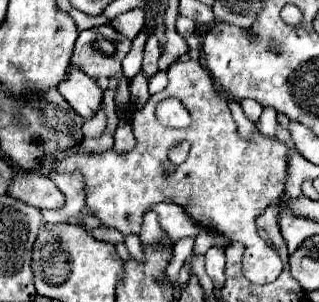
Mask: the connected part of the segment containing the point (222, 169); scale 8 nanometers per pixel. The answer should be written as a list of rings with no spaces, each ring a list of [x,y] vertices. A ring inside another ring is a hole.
[[[193,59],[187,63],[175,61],[169,65],[167,75],[169,75],[169,85],[161,93],[151,95],[141,109],[133,111],[131,127],[133,127],[133,135],[137,139],[133,149],[123,151],[123,153],[119,153],[115,149],[107,149],[103,153],[83,153],[83,151],[69,153],[65,157],[45,161],[49,165],[49,171],[51,173],[81,173],[83,175],[85,203],[93,211],[93,215],[101,221],[101,227],[117,229],[123,235],[129,235],[129,233],[139,235],[143,215],[147,211],[151,211],[153,205],[163,203],[163,201],[175,203],[175,205],[181,205],[197,225],[203,225],[205,229],[215,231],[215,233],[223,233],[231,241],[241,241],[245,245],[243,273],[251,283],[275,281],[281,273],[281,263],[277,263],[277,253],[257,235],[255,217],[261,215],[261,211],[267,205],[279,203],[279,199],[283,195],[283,183],[285,183],[285,171],[287,171],[287,145],[277,141],[277,139],[275,141],[267,139],[261,133],[257,133],[253,141],[243,141],[237,135],[237,125],[231,117],[227,101],[219,93],[215,93],[213,81],[211,81],[209,73],[201,67],[199,61],[193,61]],[[169,97],[181,99],[181,103],[189,111],[189,115],[193,119],[193,125],[189,129],[171,129],[171,127],[163,127],[157,123],[155,107],[159,105],[161,99],[169,99]],[[181,141],[191,143],[189,157],[181,165],[177,165],[175,173],[167,173],[167,169],[163,167],[163,163],[167,161],[167,151]]]

